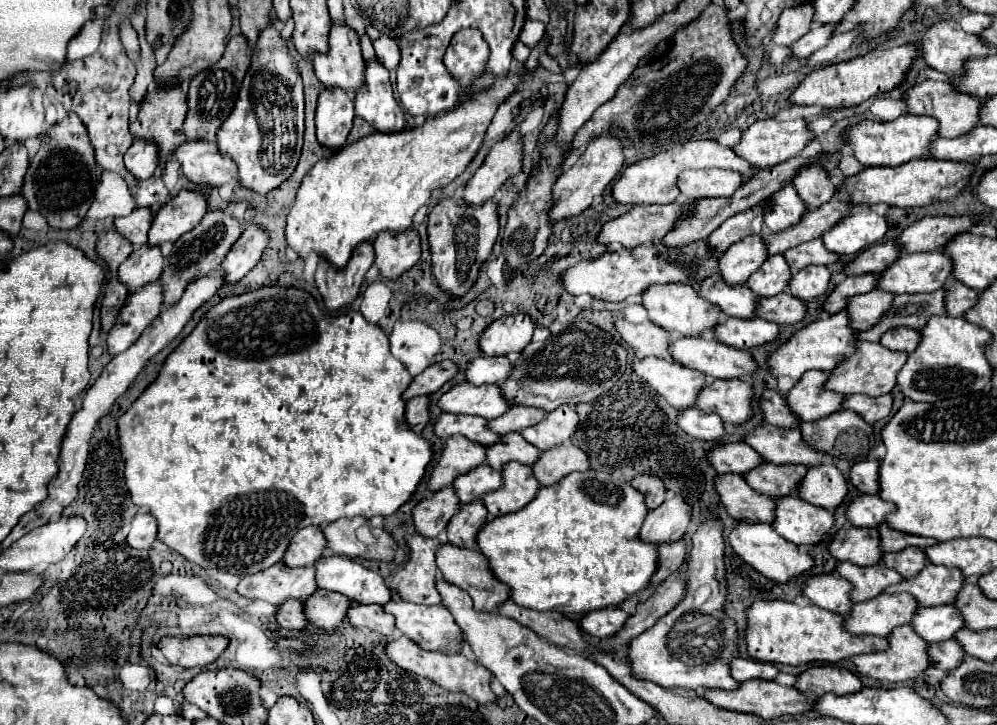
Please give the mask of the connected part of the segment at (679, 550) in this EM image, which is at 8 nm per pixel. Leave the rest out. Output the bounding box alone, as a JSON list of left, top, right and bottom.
[651,541,687,587]

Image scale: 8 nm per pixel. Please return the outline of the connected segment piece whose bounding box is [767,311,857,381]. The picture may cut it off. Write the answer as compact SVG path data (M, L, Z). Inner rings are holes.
M845 311L835 313L835 315L827 315L827 317L823 315L823 317L815 319L813 323L795 331L779 349L775 349L767 355L769 373L773 377L785 377L787 375L793 381L797 381L809 369L829 371L841 359L845 359L847 355L851 355L855 351L855 343L857 343L855 335L857 335L857 331L849 329L849 325L847 325L847 313Z

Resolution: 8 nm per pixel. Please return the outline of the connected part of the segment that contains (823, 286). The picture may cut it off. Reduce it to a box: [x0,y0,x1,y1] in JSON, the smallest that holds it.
[789,267,829,301]

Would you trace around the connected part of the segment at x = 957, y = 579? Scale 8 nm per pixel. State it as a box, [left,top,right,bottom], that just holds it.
[887,563,961,607]

